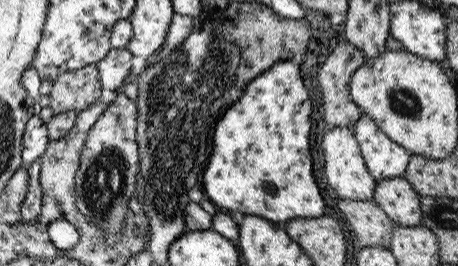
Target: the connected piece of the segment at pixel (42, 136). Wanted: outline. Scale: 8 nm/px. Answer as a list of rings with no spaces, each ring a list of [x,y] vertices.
[[[33,114],[25,124],[20,141],[20,163],[22,166],[40,159],[51,140],[48,138],[46,125],[38,115]]]

